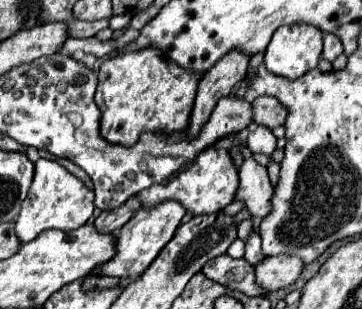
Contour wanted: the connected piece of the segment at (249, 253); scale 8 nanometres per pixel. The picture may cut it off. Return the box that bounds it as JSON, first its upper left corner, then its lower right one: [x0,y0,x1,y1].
[244,231,264,265]

